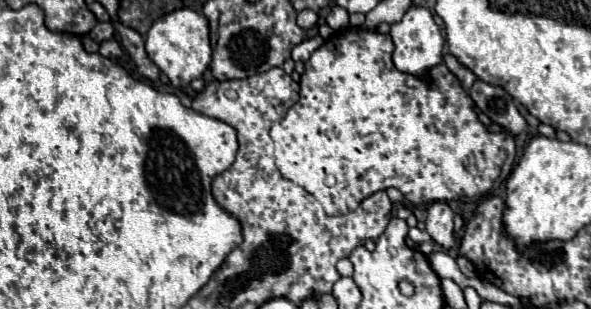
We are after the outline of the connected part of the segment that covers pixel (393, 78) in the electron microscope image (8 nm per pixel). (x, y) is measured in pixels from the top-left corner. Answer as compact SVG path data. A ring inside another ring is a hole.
M346 27L336 33L306 61L298 103L270 129L280 173L312 193L328 215L350 213L372 193L390 187L396 187L404 199L414 205L478 199L492 189L500 175L506 159L506 137L490 133L482 125L474 111L476 105L468 91L462 89L462 83L444 63L430 71L430 83L398 71L392 63L392 47L392 37L378 31ZM326 175L336 177L334 187L324 185Z

